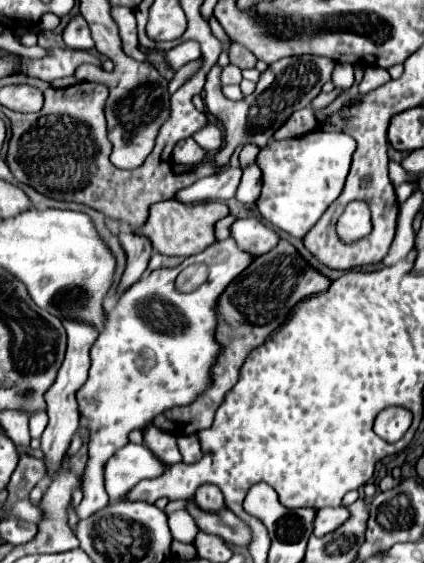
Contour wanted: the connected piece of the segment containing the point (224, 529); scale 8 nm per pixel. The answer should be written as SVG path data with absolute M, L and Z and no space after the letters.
M189 500L185 510L193 516L193 520L201 532L215 534L215 536L223 538L227 544L245 546L247 540L251 538L251 534L247 532L247 526L241 524L241 520L229 508L223 508L215 514L215 512L201 510L197 504L193 504L193 500Z

